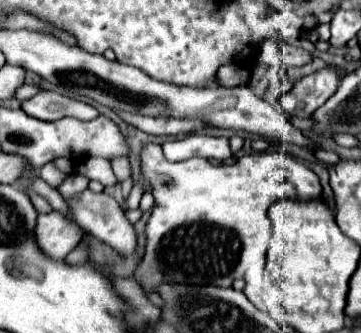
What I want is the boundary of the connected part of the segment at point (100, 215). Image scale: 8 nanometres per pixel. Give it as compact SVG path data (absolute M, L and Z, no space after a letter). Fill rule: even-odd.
M85 191L69 201L73 219L99 241L111 245L119 255L129 257L137 249L135 227L125 217L119 203L107 193Z

